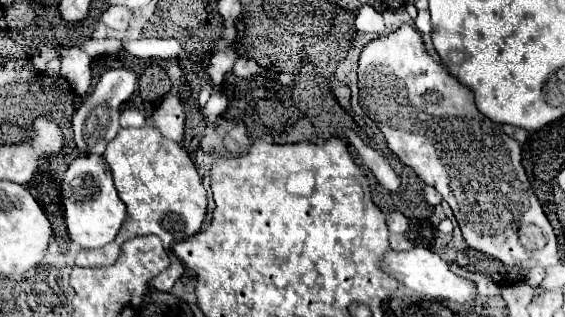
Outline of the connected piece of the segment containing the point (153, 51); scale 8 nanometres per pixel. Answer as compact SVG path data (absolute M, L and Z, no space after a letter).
M122 39L122 47L134 57L180 57L184 51L180 49L176 39Z

